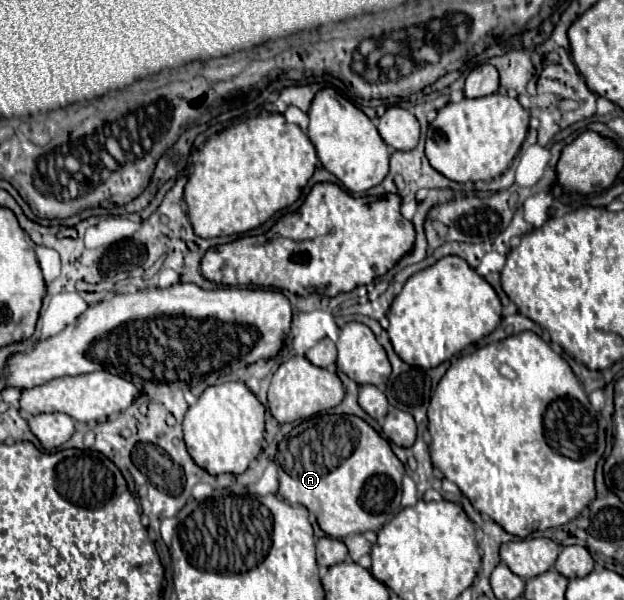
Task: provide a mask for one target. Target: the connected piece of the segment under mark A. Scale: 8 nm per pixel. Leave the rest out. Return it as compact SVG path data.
M320 413L302 421L280 441L276 465L280 475L280 495L290 505L306 507L320 529L334 539L342 539L350 533L378 533L400 509L404 465L392 453L390 443L360 417Z

